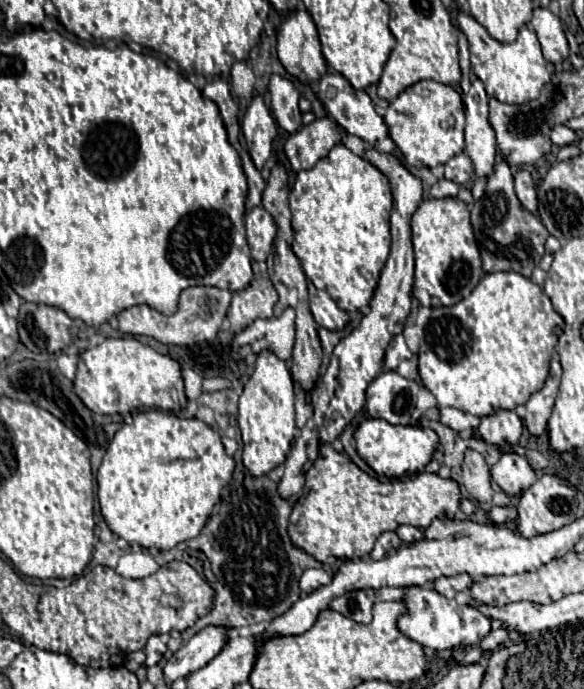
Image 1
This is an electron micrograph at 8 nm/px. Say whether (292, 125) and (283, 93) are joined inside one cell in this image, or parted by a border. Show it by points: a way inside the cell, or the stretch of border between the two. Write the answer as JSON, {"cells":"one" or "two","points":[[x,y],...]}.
{"cells":"one","points":[[290,125],[276,97]]}

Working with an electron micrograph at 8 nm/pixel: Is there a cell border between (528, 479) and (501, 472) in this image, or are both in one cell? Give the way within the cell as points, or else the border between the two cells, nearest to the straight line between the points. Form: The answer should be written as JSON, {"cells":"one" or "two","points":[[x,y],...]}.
{"cells":"one","points":[[515,474]]}

